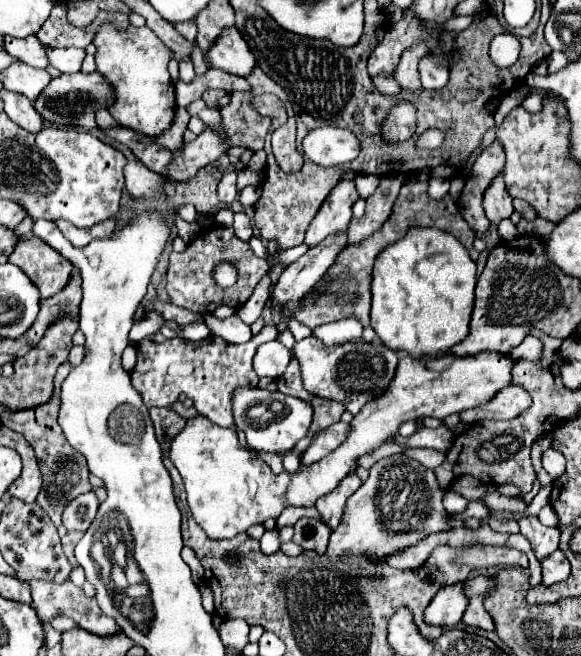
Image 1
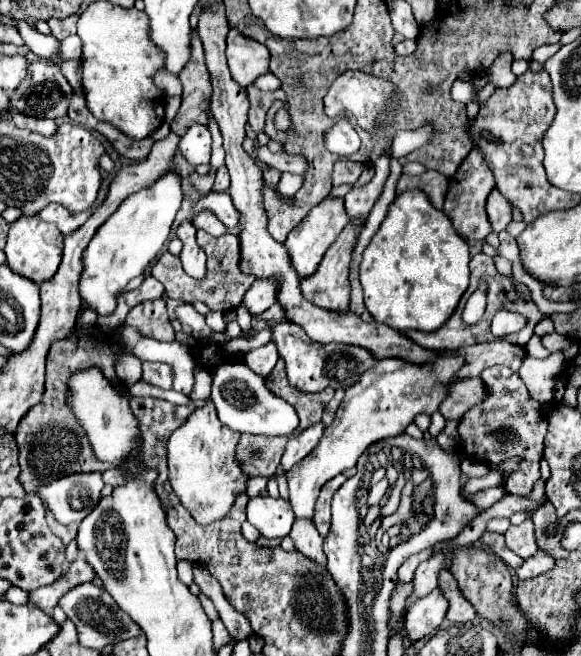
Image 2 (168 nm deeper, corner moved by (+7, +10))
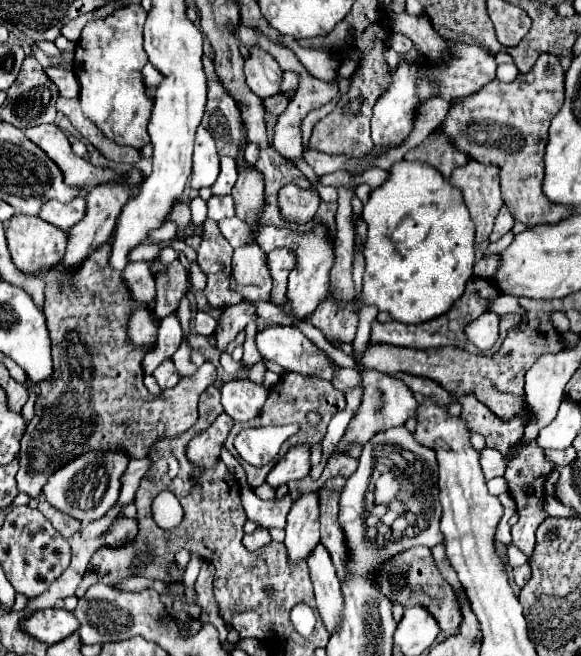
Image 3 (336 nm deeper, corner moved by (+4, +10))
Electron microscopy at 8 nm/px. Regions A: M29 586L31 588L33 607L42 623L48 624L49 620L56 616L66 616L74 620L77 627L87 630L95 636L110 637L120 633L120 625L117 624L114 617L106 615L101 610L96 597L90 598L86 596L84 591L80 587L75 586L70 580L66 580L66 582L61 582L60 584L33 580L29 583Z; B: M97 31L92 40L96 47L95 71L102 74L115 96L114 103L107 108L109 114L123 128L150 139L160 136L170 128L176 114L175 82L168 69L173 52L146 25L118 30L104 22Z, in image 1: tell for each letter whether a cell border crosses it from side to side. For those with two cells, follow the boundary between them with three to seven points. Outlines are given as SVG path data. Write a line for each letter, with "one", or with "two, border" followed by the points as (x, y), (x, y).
A: one
B: one

